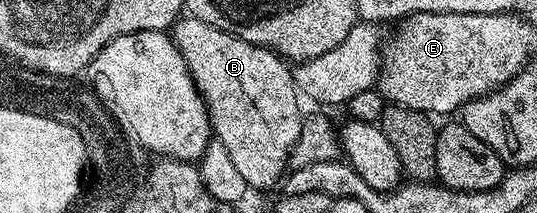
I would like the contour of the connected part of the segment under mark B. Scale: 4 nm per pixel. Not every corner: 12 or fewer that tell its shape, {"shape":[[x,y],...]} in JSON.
{"shape":[[191,16],[170,33],[253,191],[289,169],[293,67]]}

